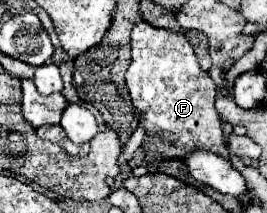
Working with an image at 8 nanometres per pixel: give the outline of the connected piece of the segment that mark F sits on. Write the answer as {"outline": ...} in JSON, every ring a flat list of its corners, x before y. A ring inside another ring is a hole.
{"outline":[[147,22,135,24,127,88,133,106,139,110,139,122,147,130,143,150,149,162,157,158,185,158,193,148,207,148,223,158,227,156,215,110,217,84,199,68,193,46,185,36]]}

